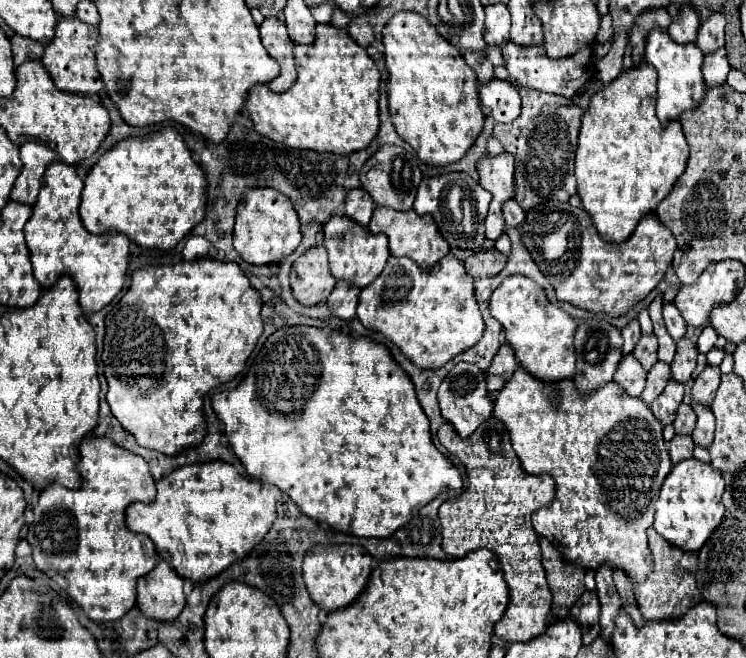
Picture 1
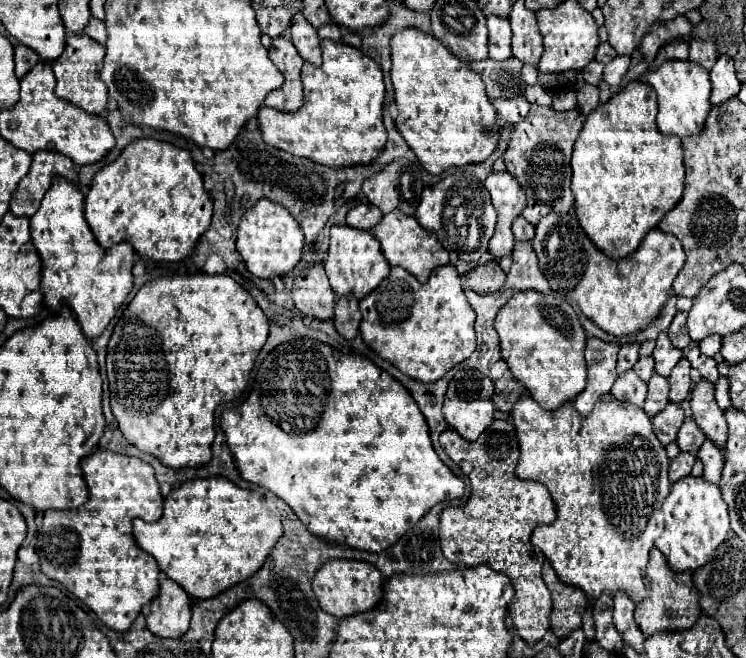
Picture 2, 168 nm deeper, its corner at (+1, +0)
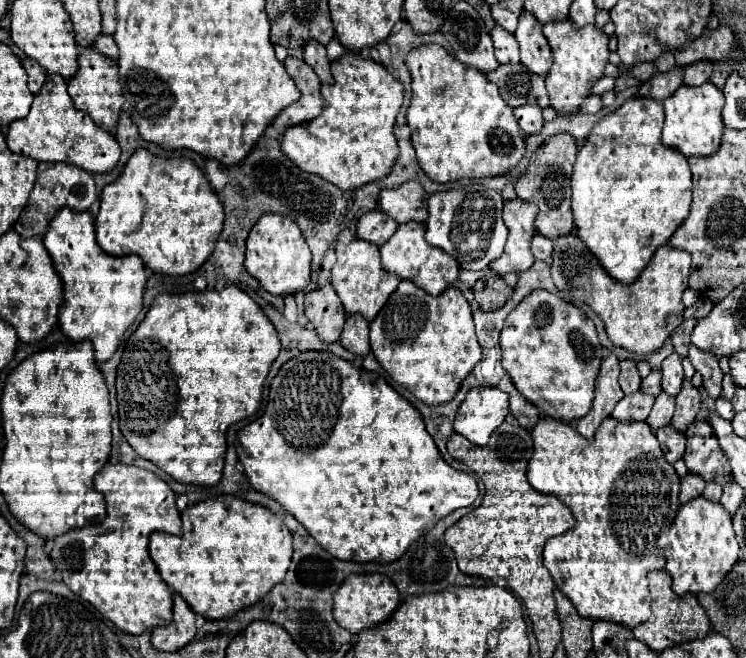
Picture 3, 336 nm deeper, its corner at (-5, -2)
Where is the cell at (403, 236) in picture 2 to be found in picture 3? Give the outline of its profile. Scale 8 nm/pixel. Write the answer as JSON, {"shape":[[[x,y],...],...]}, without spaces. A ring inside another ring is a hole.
{"shape":[[[410,221],[410,223],[400,225],[398,231],[390,237],[390,241],[380,247],[382,269],[398,275],[400,279],[412,281],[414,285],[418,285],[420,289],[424,289],[430,295],[440,295],[444,289],[458,283],[460,267],[452,255],[446,255],[446,251],[438,251],[438,247],[430,247],[424,239],[424,233],[426,233],[424,223]]]}

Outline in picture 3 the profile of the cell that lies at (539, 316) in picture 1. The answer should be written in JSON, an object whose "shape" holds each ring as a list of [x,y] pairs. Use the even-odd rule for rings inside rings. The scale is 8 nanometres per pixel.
{"shape":[[[548,291],[530,293],[506,317],[506,323],[500,333],[500,347],[502,347],[502,367],[506,369],[514,387],[522,393],[526,401],[536,405],[544,417],[572,423],[582,419],[592,409],[594,383],[600,371],[600,363],[604,359],[604,351],[598,341],[594,323],[586,319],[586,315],[578,307],[562,301],[558,295]]]}

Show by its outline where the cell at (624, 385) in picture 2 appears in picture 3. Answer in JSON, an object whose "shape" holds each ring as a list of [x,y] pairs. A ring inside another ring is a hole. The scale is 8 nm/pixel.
{"shape":[[[638,391],[638,395],[626,395],[618,407],[614,409],[614,419],[620,423],[632,423],[632,421],[646,421],[650,409],[654,405],[654,397]]]}

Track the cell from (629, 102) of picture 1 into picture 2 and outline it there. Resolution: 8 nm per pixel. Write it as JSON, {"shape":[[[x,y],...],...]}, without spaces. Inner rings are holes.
{"shape":[[[630,81],[626,87],[620,89],[620,93],[616,93],[610,101],[600,103],[584,121],[584,127],[574,143],[574,153],[572,153],[572,193],[576,197],[574,207],[576,207],[576,217],[582,225],[582,229],[586,231],[586,235],[592,239],[592,243],[604,251],[606,255],[610,255],[612,259],[624,259],[628,257],[632,251],[638,249],[640,241],[644,239],[644,235],[658,225],[658,221],[662,219],[662,215],[666,211],[670,211],[682,197],[682,189],[684,189],[684,151],[682,151],[682,141],[676,135],[662,135],[656,127],[656,113],[658,113],[658,103],[656,103],[656,91],[644,83],[644,81]]]}

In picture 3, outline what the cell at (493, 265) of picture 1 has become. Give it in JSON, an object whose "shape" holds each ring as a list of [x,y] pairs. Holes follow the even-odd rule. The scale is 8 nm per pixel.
{"shape":[[[496,275],[482,277],[472,291],[474,291],[474,299],[482,307],[480,311],[494,311],[512,297],[512,287],[508,287],[506,281]]]}

